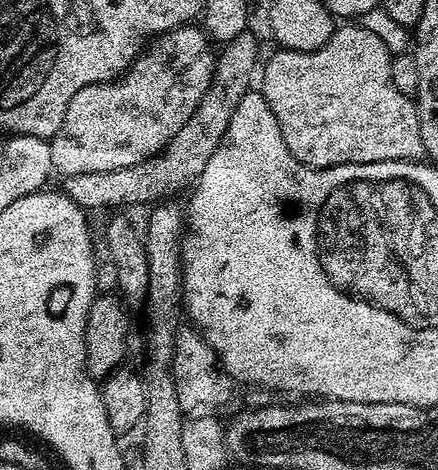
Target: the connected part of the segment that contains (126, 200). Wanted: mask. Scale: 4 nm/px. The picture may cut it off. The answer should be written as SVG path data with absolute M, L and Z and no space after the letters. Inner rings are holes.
M248 29L242 31L222 49L222 55L220 53L215 62L213 79L196 113L163 151L128 169L67 176L63 180L63 194L83 210L92 211L121 204L142 205L148 201L158 203L174 197L174 194L186 187L191 188L226 135L237 105L249 94L252 81L250 75L258 57L258 41L251 33Z

